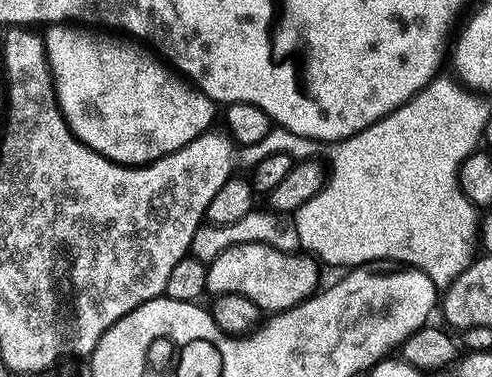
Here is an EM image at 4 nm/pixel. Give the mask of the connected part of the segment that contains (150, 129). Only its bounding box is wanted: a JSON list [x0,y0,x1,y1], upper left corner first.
[44,24,216,166]

